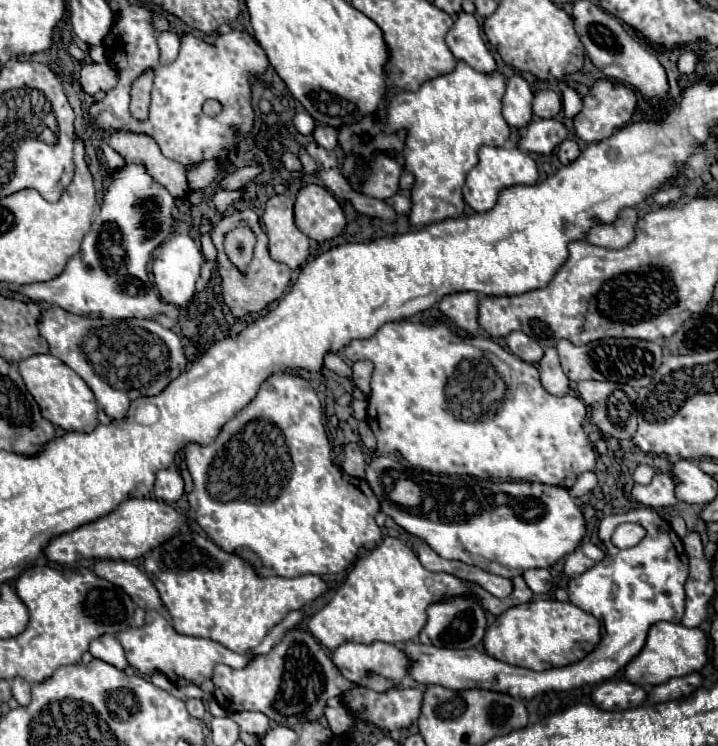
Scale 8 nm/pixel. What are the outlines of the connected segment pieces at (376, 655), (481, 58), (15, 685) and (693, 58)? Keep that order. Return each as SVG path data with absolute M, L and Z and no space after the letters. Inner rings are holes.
M342 642L334 652L332 652L332 662L338 666L338 670L344 674L354 684L366 686L376 692L384 692L408 674L408 658L400 648L394 644L384 644L384 642L372 642L372 644L356 644L356 642Z
M466 12L458 14L456 24L446 34L446 44L456 60L464 60L468 66L482 74L496 72L496 60L486 48L480 34L480 26L472 14Z
M14 678L10 682L10 686L12 686L12 694L18 700L18 704L20 706L28 706L28 702L30 702L30 688L32 686L24 678Z
M688 50L688 52L684 52L684 54L678 58L678 70L680 70L682 74L692 74L694 68L696 68L696 62L698 62L698 54L692 52L692 50Z

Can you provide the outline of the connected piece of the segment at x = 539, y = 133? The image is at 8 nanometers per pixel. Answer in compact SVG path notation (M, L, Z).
M533 119L518 138L518 148L529 153L549 155L566 138L566 128L555 119Z

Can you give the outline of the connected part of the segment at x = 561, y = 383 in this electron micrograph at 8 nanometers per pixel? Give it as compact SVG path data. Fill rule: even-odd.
M552 346L544 348L544 356L538 362L538 370L540 370L540 380L542 386L554 394L554 396L564 396L570 390L570 380L566 378L566 374L560 368L560 360L558 354Z

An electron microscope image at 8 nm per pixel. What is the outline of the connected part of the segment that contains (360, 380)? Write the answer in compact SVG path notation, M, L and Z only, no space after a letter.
M364 360L364 362L354 362L352 370L354 370L354 374L352 374L354 384L356 384L364 394L368 394L368 392L370 392L370 390L368 390L368 388L370 388L370 376L372 376L372 370L374 370L372 362L368 362L368 360Z

